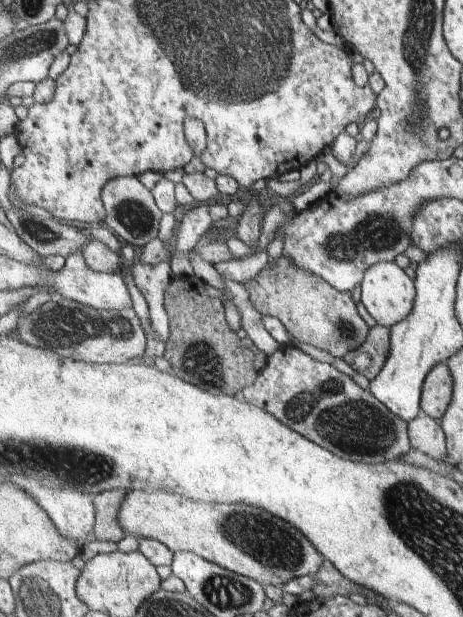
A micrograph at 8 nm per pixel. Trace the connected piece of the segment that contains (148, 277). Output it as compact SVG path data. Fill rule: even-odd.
M137 260L131 267L133 283L143 295L152 311L164 311L164 293L168 283L174 278L171 263L163 262L152 265Z

